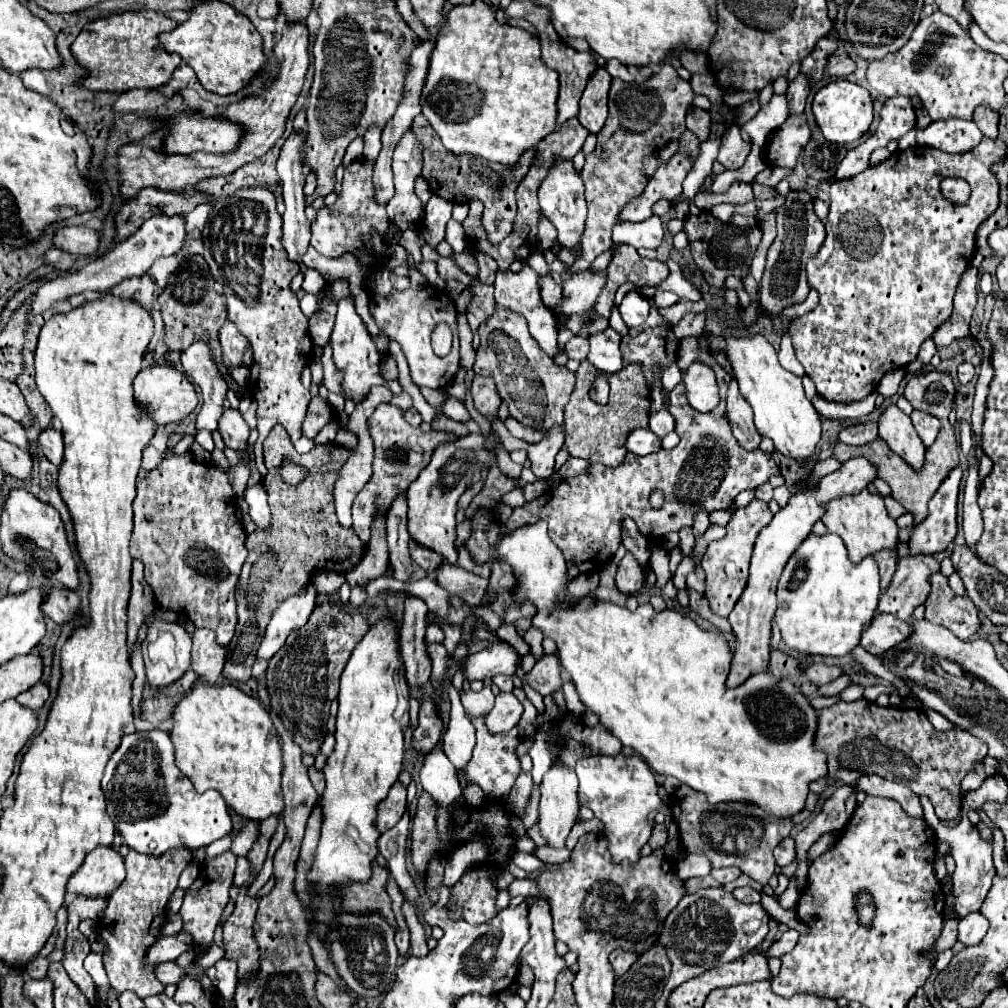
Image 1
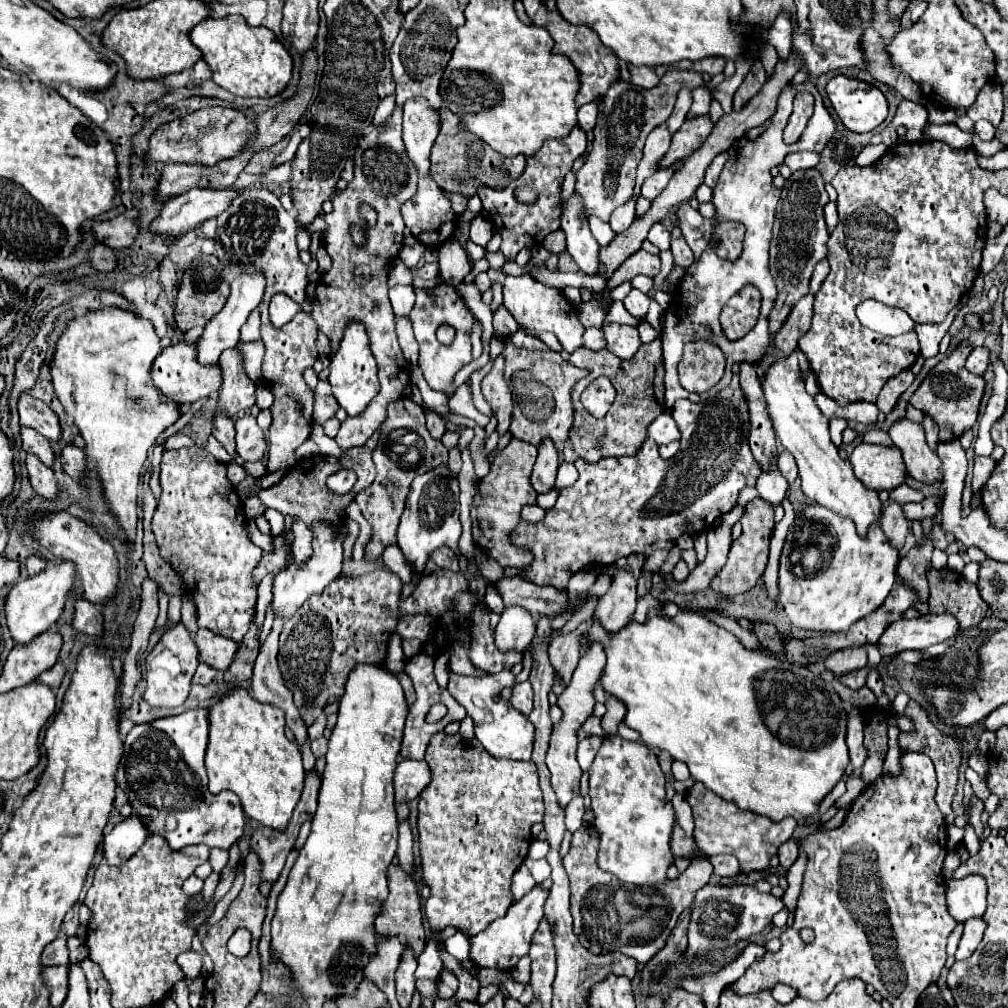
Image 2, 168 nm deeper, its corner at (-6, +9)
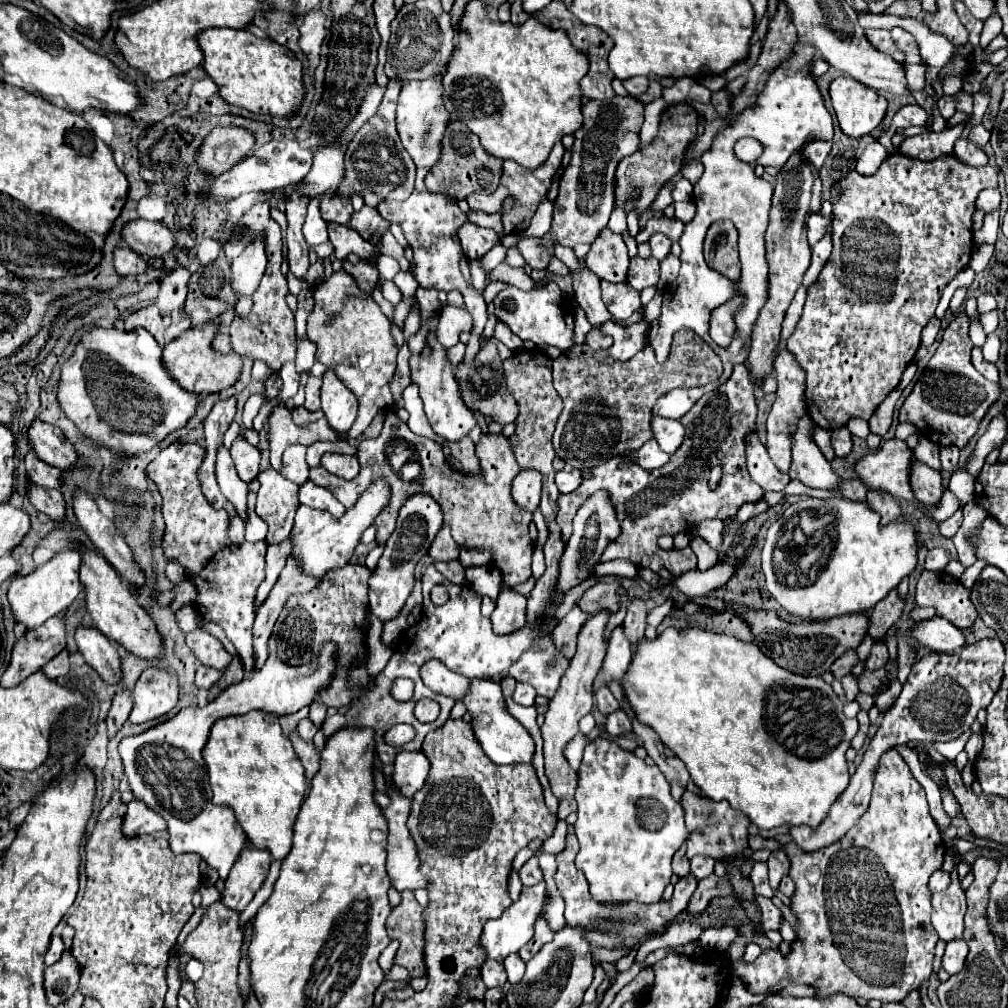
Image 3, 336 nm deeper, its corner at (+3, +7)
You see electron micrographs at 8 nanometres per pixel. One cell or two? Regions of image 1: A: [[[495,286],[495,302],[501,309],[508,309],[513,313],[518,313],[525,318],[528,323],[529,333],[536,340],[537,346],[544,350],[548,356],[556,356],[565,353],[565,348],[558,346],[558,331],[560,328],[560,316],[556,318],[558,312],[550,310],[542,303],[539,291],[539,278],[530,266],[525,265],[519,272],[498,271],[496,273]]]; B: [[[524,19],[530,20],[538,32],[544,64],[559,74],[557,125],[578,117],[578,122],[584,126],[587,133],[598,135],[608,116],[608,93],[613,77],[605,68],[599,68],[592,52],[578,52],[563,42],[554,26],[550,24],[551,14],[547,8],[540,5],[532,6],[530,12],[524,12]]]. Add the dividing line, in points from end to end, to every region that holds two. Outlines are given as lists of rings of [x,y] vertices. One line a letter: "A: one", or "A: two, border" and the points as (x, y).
A: one
B: two, border (599, 68), (588, 79), (581, 93), (578, 101), (577, 116)

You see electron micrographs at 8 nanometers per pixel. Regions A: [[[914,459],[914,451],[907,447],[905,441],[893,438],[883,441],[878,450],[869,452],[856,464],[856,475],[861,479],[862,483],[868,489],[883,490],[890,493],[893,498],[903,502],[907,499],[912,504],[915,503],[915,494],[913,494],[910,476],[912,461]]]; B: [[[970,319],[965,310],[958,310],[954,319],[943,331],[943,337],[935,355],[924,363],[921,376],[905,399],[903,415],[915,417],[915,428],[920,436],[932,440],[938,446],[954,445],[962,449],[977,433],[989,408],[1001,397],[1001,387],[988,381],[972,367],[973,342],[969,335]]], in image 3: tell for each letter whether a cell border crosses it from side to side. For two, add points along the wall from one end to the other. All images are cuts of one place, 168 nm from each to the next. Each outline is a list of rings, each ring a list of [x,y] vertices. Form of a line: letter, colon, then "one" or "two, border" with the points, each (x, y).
A: one
B: one

